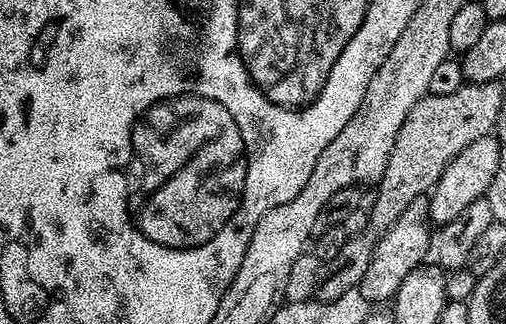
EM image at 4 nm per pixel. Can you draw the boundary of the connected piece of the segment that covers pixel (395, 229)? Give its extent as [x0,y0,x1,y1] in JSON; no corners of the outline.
[358,196,433,302]

